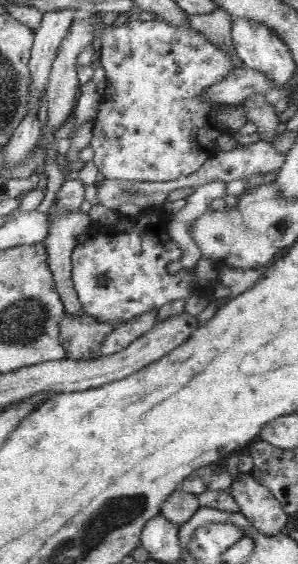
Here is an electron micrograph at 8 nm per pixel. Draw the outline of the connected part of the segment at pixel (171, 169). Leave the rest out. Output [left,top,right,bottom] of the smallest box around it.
[91,19,232,182]

